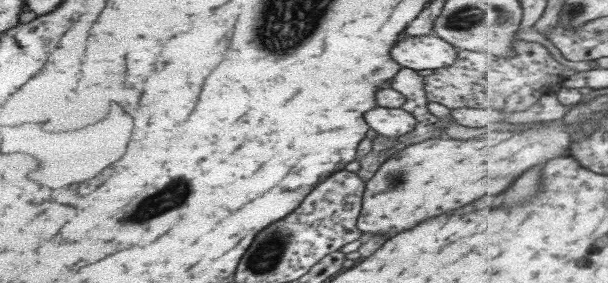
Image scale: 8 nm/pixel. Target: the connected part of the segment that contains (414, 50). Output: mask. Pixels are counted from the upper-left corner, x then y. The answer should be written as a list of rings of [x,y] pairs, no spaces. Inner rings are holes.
[[[431,35],[403,37],[389,49],[389,57],[401,68],[415,72],[449,67],[456,58],[457,48]]]

